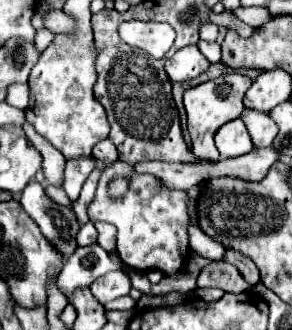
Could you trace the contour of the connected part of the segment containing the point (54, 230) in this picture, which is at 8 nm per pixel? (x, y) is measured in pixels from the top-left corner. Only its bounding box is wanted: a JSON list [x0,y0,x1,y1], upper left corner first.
[20,180,80,262]

